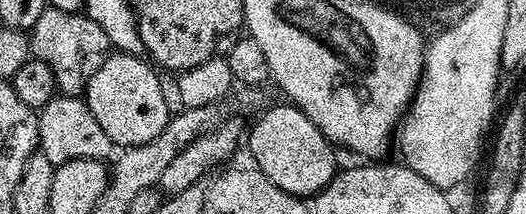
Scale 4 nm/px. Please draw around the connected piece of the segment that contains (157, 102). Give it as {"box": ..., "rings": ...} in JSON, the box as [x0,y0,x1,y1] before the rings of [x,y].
{"box":[85,52,167,147],"rings":[[[116,52],[88,76],[85,100],[89,111],[93,111],[93,119],[101,123],[105,135],[109,135],[117,147],[149,143],[157,139],[157,135],[161,135],[167,125],[167,97],[163,94],[163,85],[158,75],[142,56]]]}

